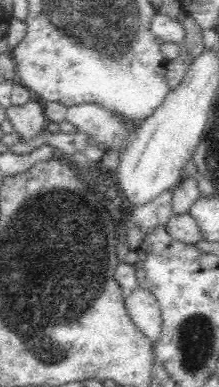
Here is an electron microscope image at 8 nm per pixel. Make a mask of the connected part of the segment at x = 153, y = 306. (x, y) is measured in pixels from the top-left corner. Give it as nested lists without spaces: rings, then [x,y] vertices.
[[[137,287],[125,295],[125,306],[137,330],[151,342],[157,341],[162,331],[161,308],[157,298],[151,292]]]

